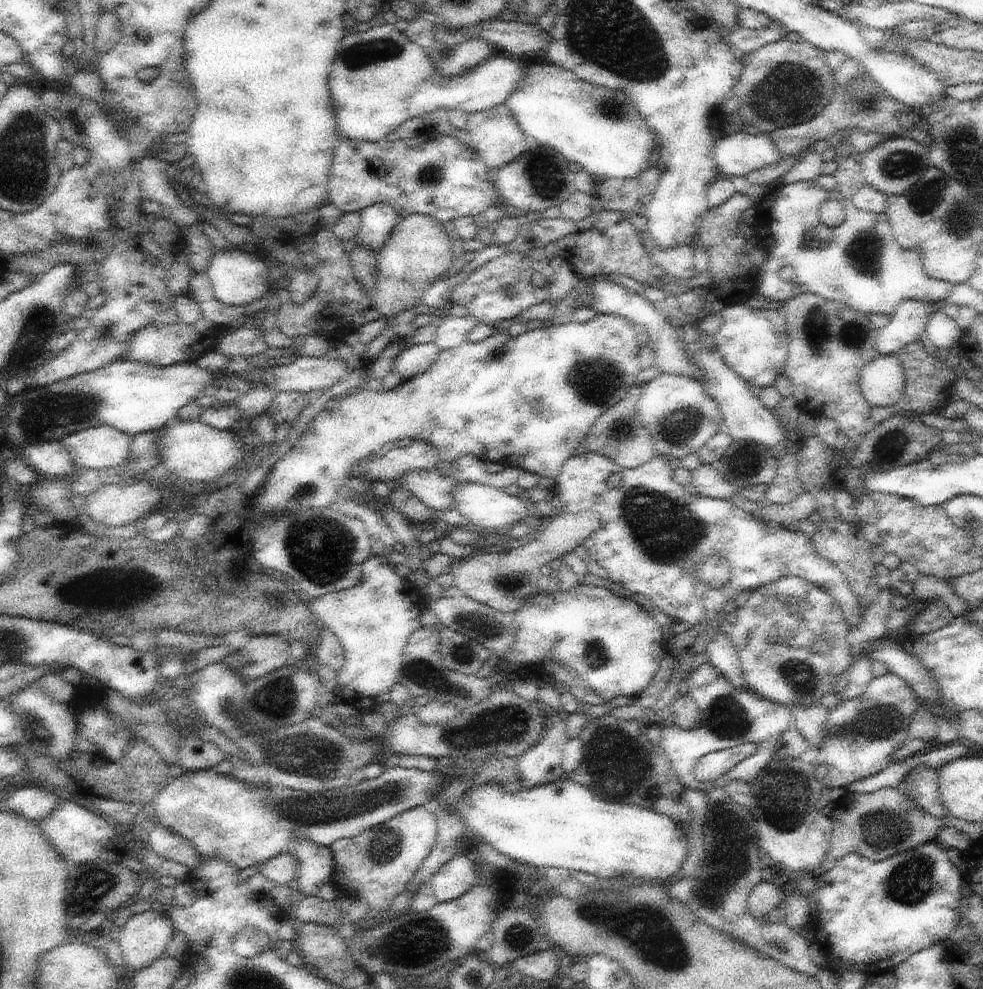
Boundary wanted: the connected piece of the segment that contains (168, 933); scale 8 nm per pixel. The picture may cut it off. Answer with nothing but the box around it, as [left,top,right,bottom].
[118,910,177,973]

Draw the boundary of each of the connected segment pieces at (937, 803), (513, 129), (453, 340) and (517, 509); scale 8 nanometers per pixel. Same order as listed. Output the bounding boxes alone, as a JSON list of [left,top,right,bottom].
[[902,764,950,818],[463,103,530,169],[435,315,477,351],[454,479,535,532]]

